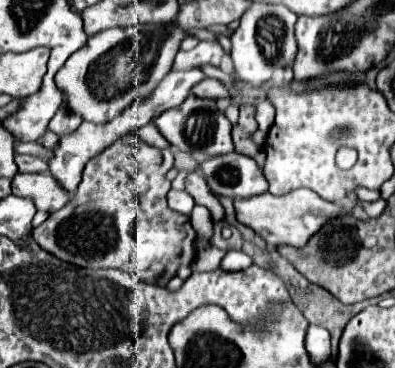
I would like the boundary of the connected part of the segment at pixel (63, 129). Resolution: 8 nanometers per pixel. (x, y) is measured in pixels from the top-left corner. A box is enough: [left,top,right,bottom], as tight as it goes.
[48,104,82,136]

